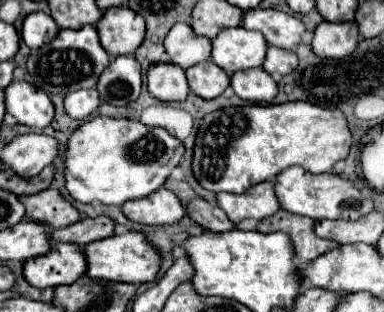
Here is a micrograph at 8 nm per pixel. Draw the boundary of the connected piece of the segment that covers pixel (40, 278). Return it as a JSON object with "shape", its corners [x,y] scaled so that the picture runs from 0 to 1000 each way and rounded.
{"shape":[[[138,782],[122,814],[76,827],[60,846],[65,897],[102,929],[185,910],[211,878],[221,878],[221,821],[190,782]]]}

